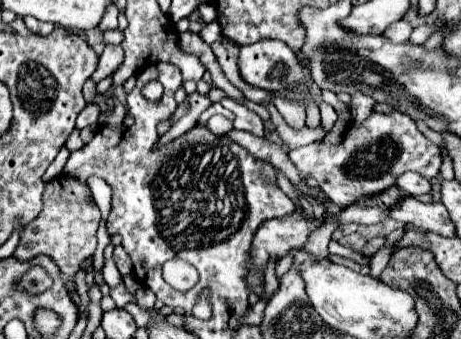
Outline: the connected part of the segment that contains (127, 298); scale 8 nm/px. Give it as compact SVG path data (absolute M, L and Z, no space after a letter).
M124 285L112 289L112 299L118 308L123 308L126 303L136 303L136 299L132 295L128 295L128 291L124 289Z

